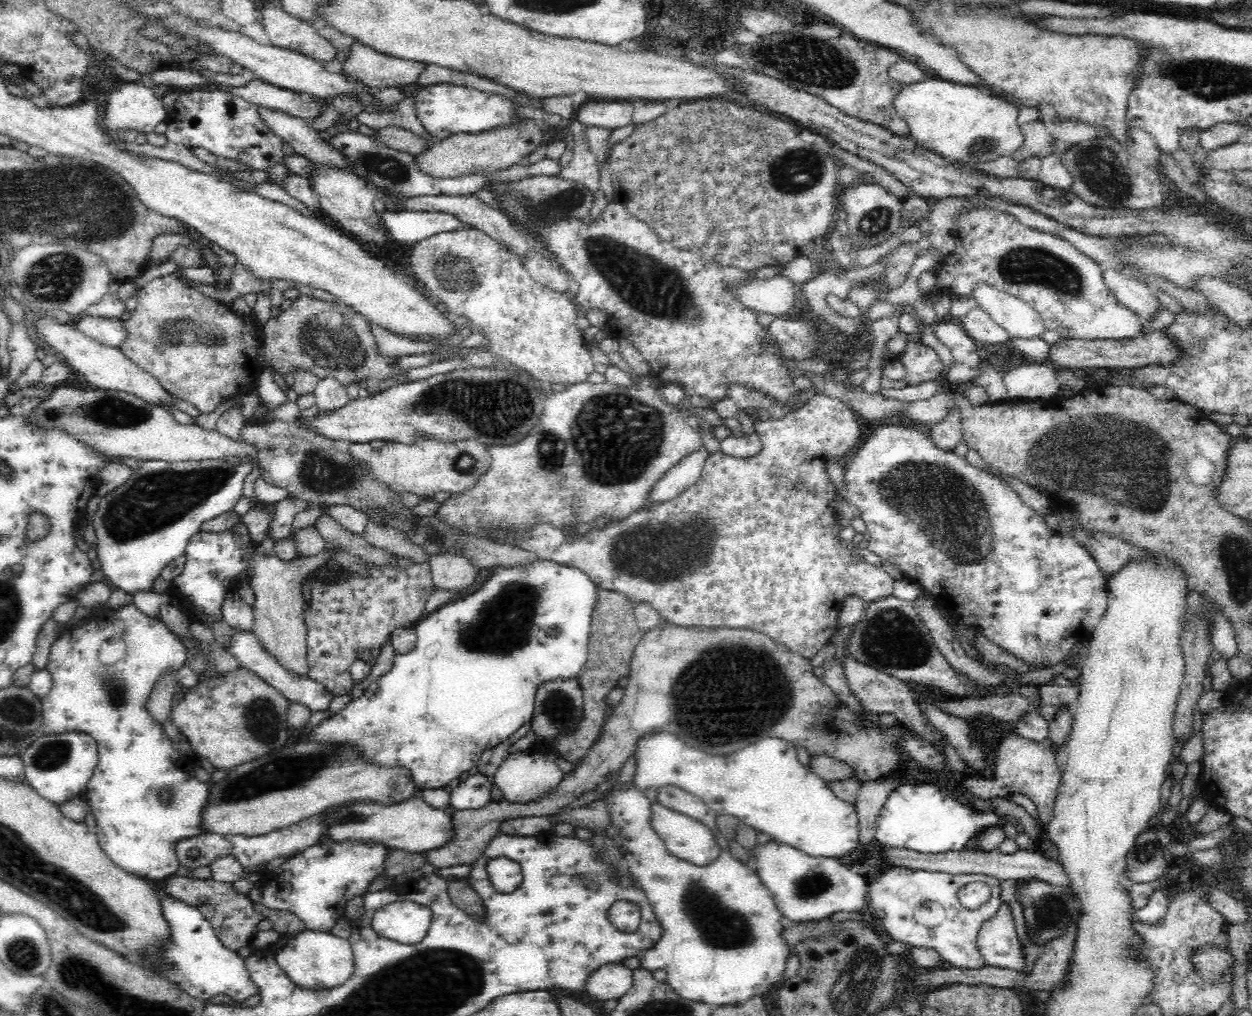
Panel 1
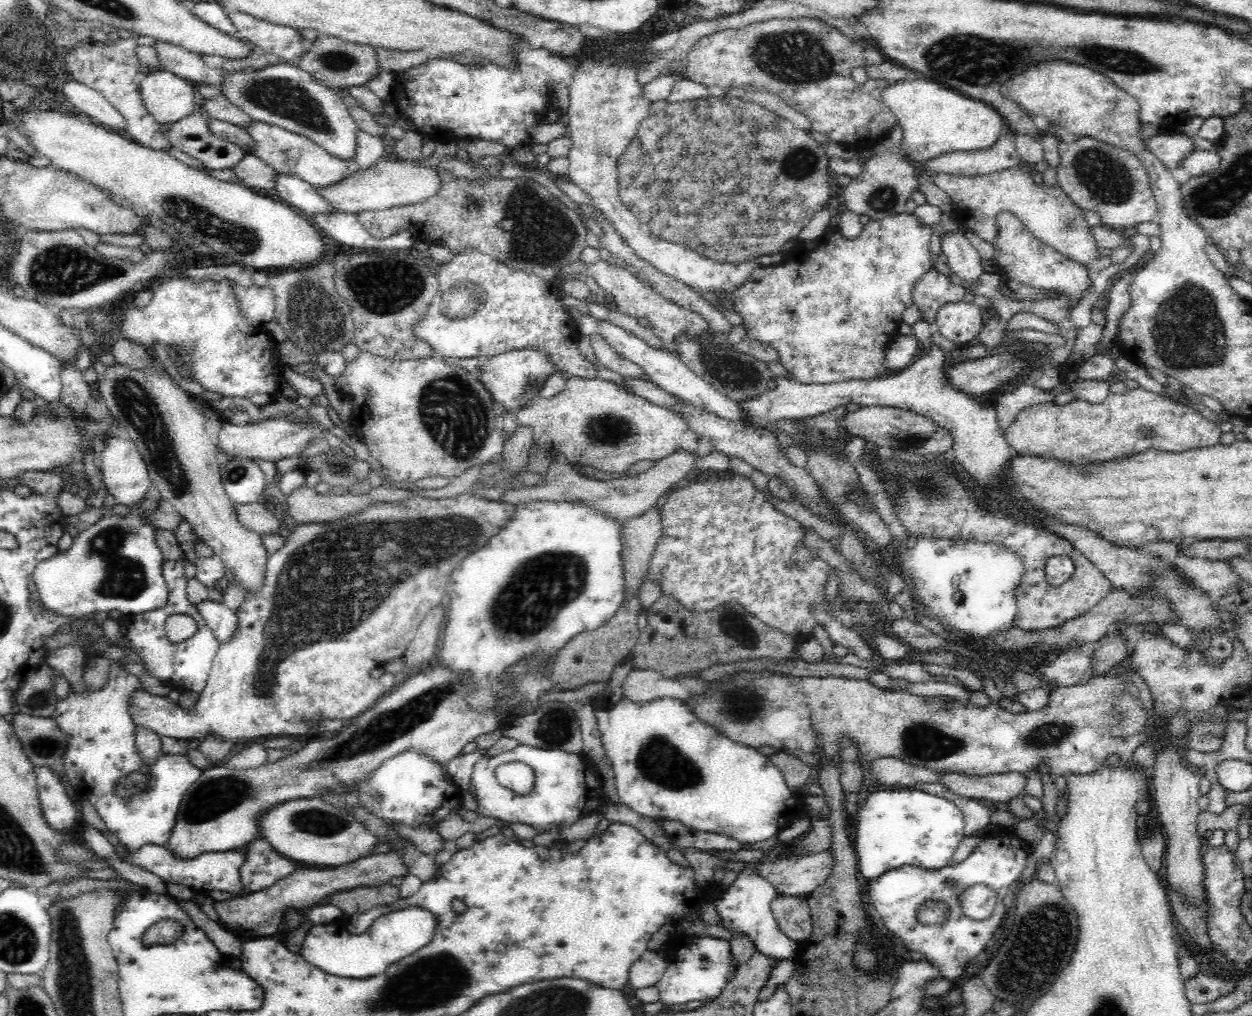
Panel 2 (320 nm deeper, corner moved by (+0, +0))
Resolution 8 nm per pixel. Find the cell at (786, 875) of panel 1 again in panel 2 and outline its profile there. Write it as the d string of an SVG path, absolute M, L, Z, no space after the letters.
M885 786L872 792L865 799L857 814L856 844L858 875L867 885L890 870L902 866L914 866L928 870L940 870L948 866L954 851L964 837L965 819L963 813L948 799L920 789L909 787Z

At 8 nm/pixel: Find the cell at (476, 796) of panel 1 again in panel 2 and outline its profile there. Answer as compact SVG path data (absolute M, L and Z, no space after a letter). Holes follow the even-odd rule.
M522 744L497 755L482 756L480 760L476 760L471 772L471 786L475 790L475 794L477 794L478 813L480 815L504 821L505 823L520 823L532 826L534 829L543 831L542 833L569 828L584 817L593 813L600 813L601 807L605 802L604 798L606 798L606 794L602 790L599 772L587 760L584 753L576 754L575 752L566 752L558 748L546 750ZM512 761L525 762L534 771L534 784L532 784L532 789L528 790L528 793L518 794L508 787L500 785L496 780L495 769L503 765L504 762Z

